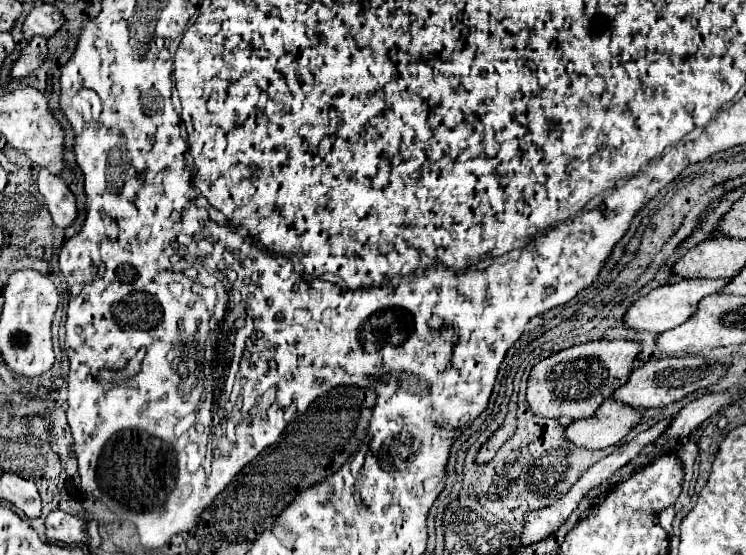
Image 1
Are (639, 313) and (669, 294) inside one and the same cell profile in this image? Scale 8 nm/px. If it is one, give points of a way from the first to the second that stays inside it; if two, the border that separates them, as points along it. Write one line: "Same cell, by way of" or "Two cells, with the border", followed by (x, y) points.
Same cell, by way of (656, 309)

